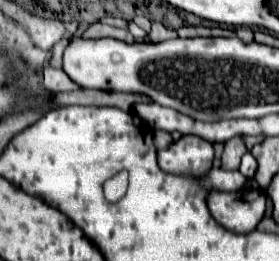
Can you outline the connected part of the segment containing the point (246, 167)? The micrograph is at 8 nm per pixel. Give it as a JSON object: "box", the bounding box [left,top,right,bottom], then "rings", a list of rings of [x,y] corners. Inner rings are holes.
{"box":[240,152,256,178],"rings":[[[246,152],[242,156],[242,164],[240,164],[240,172],[246,176],[246,178],[252,178],[252,174],[256,172],[256,160],[250,152]]]}

